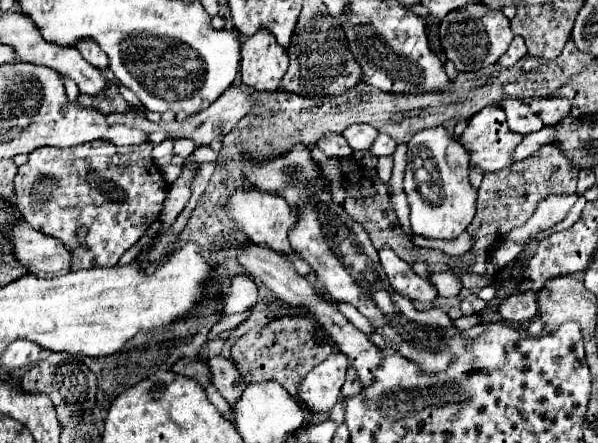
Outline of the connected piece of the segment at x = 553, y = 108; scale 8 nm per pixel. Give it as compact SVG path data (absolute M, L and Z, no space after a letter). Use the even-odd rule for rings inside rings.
M534 97L530 99L530 109L544 121L544 125L552 125L552 121L560 121L572 105L568 105L568 99L562 97Z

